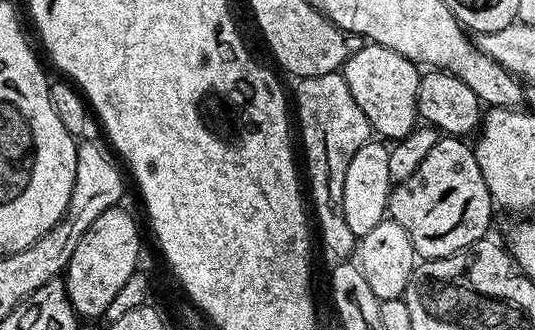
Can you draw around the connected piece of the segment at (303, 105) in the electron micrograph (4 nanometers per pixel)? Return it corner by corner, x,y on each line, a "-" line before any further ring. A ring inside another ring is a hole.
338,71
332,73
324,73
320,77
308,77
307,79
298,79
294,95
292,91
292,103
298,106
298,119
296,115
296,127
302,130
302,151
306,154
306,171
304,167
304,179
310,182
310,191
308,187
308,199
312,204
312,215
318,218
318,231
316,227
316,235
322,238
322,243
326,246
326,251
330,255
335,255
335,260
346,261
355,254
356,251
356,236
352,233
352,229
348,229
348,221
344,221
344,205
342,204
342,198
344,197
344,173
348,173
348,161
352,161
352,156
356,154
356,149
360,149
360,145
371,142
372,132
370,129
370,122
368,117
364,117
364,113
360,109
360,105
356,105
356,101
352,101
352,93
348,89
348,81
344,81
344,77

